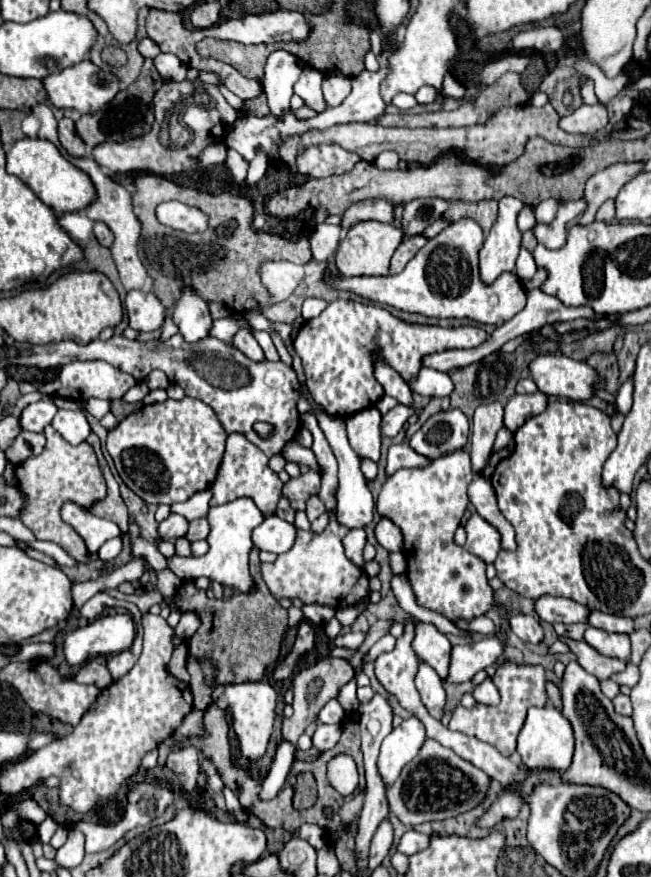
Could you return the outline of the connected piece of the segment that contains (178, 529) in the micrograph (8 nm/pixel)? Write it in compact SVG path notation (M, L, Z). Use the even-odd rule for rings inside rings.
M170 513L170 517L166 517L158 525L158 533L162 539L178 539L178 537L184 537L186 531L188 531L188 521L176 513Z

